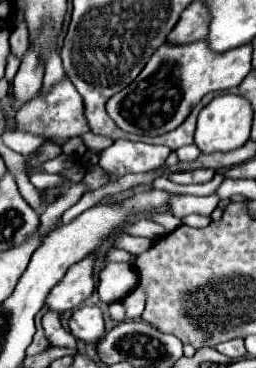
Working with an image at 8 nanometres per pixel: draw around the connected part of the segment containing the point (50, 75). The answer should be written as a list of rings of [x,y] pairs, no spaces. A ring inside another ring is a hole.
[[[51,50],[47,56],[47,64],[45,64],[45,80],[43,80],[43,90],[53,86],[55,82],[59,82],[65,76],[63,66],[61,66],[61,58],[57,54],[57,50]]]

